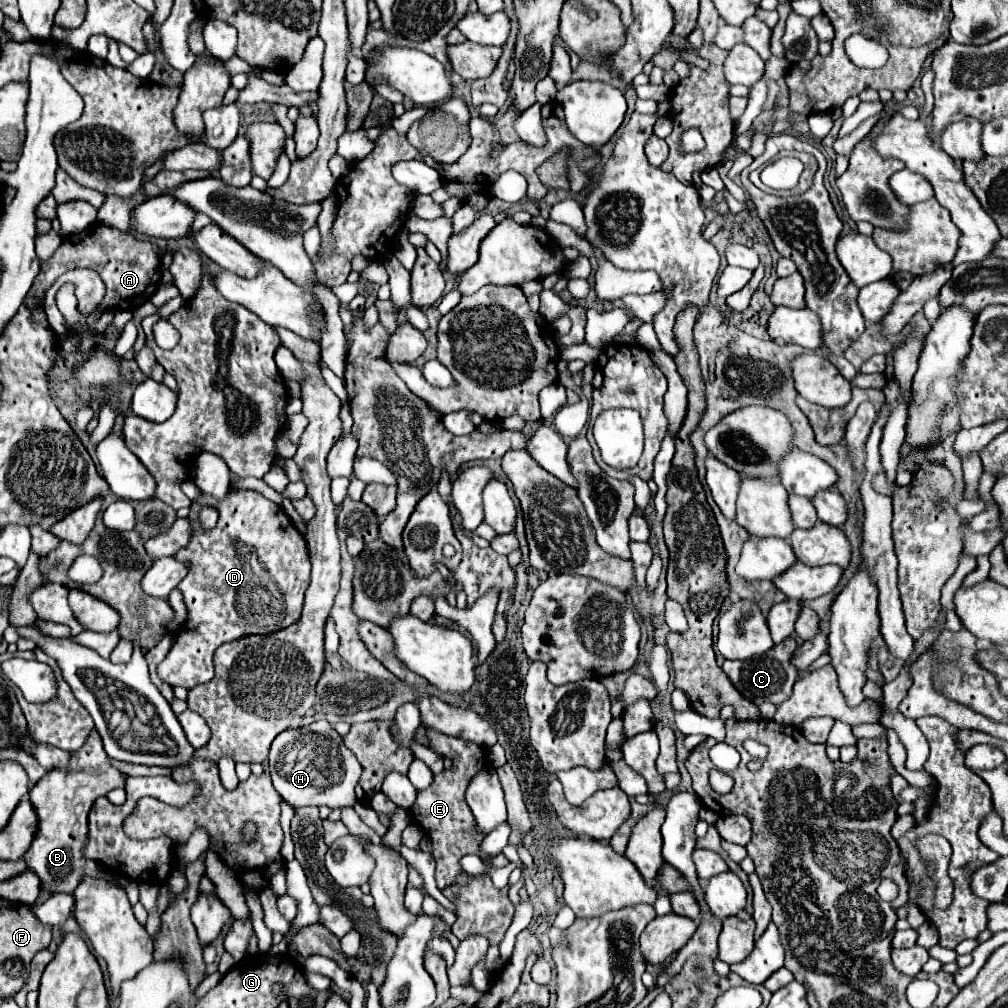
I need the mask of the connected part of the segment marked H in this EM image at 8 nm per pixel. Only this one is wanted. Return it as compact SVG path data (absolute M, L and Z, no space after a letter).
M316 721L310 727L280 733L270 747L268 761L274 789L296 809L304 805L352 807L358 803L354 789L358 785L362 767L352 751L344 747L342 737L330 727L328 721Z

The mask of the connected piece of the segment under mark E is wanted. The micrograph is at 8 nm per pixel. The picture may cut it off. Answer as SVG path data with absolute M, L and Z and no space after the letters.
M428 729L428 737L430 737L430 743L432 743L432 749L438 755L454 759L454 767L450 770L444 770L439 776L434 776L430 787L418 791L410 813L415 819L414 822L426 831L426 835L428 835L428 839L432 843L432 857L436 861L434 879L436 879L438 889L444 889L448 885L454 885L454 879L462 873L460 859L464 855L474 853L482 861L486 861L486 863L490 861L490 855L484 855L480 851L480 843L484 841L486 835L480 835L480 839L476 839L476 835L472 835L472 823L476 823L476 819L472 819L472 811L470 811L470 807L464 801L464 793L466 793L466 787L468 787L470 779L482 767L486 767L486 753L476 743L466 743L464 739L448 737L448 735L436 733L432 729Z

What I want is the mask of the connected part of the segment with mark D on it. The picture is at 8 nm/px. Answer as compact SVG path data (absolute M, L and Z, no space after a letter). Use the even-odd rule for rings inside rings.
M240 489L236 493L228 493L226 499L216 499L212 495L202 493L200 501L192 502L190 508L188 519L194 527L194 537L188 543L188 547L180 549L174 555L184 563L192 563L192 571L188 571L188 575L178 585L188 607L188 619L184 623L184 629L178 631L174 647L158 665L158 677L162 681L166 681L172 687L180 685L184 689L208 683L214 677L212 657L222 643L254 633L276 633L278 629L286 629L288 625L296 623L300 619L304 591L310 585L310 557L306 541L302 533L294 529L294 523L290 521L290 517L286 517L280 505L272 503L258 491ZM204 505L214 507L220 515L214 529L204 529L199 522L199 512Z

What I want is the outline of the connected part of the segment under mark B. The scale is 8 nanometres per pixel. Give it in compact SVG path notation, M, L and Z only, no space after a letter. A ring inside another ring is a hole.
M94 729L92 735L88 735L84 747L80 747L80 751L72 751L72 761L64 771L48 771L30 789L30 801L38 813L40 823L38 835L24 855L24 861L28 869L40 877L44 889L52 893L72 893L84 877L98 877L118 885L110 873L104 873L98 863L92 863L82 855L82 847L86 843L88 813L94 801L100 796L106 796L108 791L124 785L126 775L110 765L110 759L102 749L102 739Z

